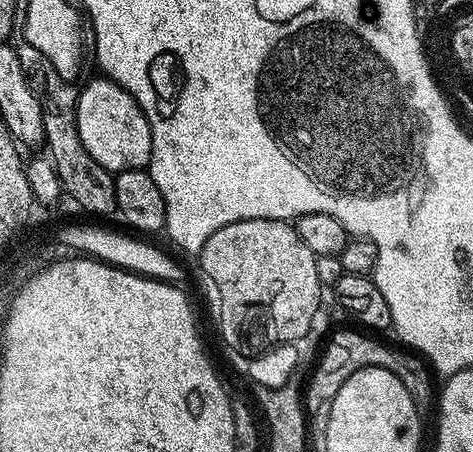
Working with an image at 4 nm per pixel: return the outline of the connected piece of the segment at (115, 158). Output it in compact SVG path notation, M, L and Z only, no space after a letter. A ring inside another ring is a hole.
M108 78L93 80L84 89L80 89L77 98L77 129L79 138L99 162L111 174L119 172L140 172L148 169L151 162L151 126L129 92Z

